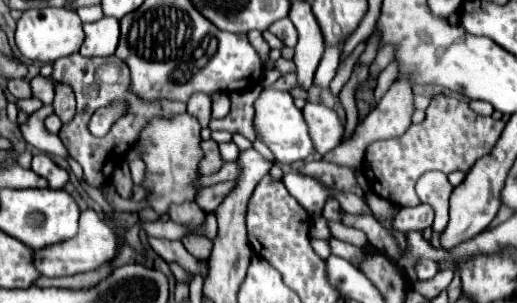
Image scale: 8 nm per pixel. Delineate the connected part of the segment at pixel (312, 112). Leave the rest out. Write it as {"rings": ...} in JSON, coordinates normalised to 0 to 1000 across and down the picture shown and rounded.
{"rings":[[[600,337],[588,350],[584,370],[588,370],[588,396],[596,416],[596,442],[603,455],[607,495],[619,515],[627,515],[642,488],[650,488],[665,442],[665,416],[650,383],[650,370],[631,356],[627,343],[600,343]]]}

